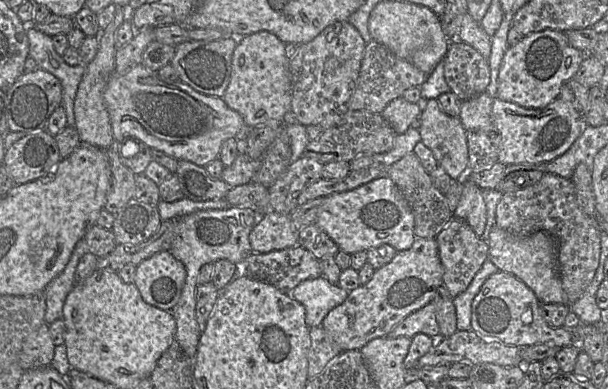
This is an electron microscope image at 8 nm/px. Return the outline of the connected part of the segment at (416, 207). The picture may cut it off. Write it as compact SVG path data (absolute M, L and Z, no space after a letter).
M414 152L407 154L388 168L388 176L396 184L414 216L414 234L420 238L436 238L454 218L445 194L433 185L430 173L426 172Z

